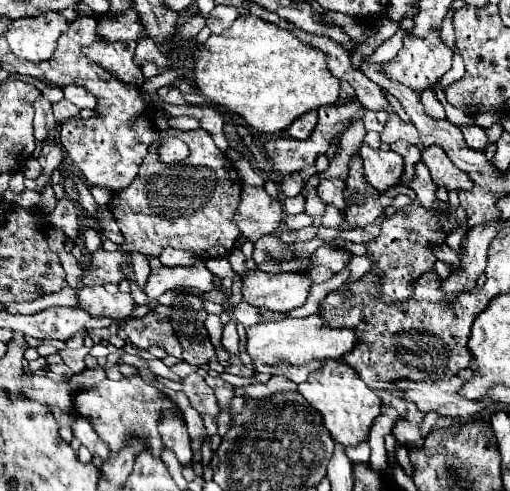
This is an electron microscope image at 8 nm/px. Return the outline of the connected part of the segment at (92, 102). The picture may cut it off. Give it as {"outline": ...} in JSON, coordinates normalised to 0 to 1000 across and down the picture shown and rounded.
{"outline":[[[129,175],[124,189],[125,200],[155,218],[155,222],[184,224],[192,212],[190,200],[157,175]]]}

